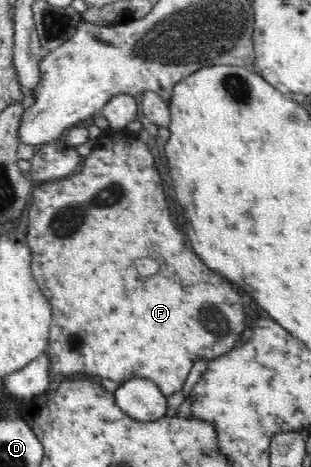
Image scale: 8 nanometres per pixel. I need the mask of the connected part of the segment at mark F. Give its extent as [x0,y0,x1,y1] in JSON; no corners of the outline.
[26,129,250,398]

